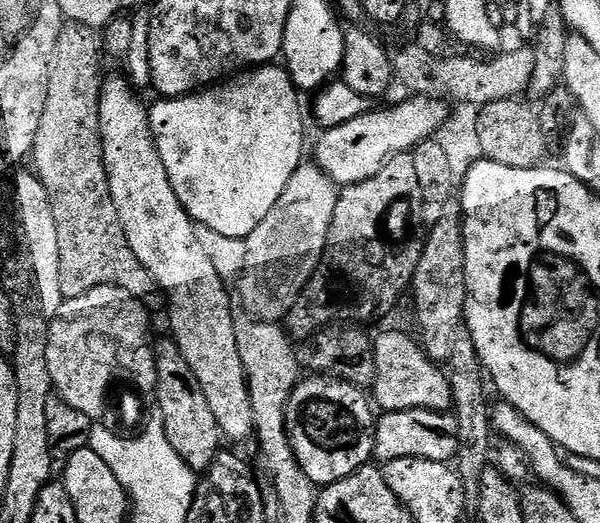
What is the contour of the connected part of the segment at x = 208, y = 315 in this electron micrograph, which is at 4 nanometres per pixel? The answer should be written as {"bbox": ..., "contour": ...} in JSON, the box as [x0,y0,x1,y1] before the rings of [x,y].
{"bbox":[100,76,256,442],"contour":[[[125,76],[107,77],[103,81],[100,96],[100,136],[110,195],[116,204],[120,224],[124,224],[124,236],[128,236],[132,252],[136,252],[136,260],[140,260],[140,264],[144,264],[144,268],[152,272],[159,291],[166,295],[168,315],[170,314],[169,333],[180,348],[184,360],[188,360],[188,368],[192,368],[196,380],[200,380],[200,388],[204,388],[204,396],[208,396],[208,404],[212,408],[212,416],[216,416],[216,424],[220,424],[223,435],[229,441],[230,438],[234,442],[242,442],[245,438],[253,439],[256,431],[252,400],[248,392],[244,364],[240,364],[240,348],[236,348],[235,307],[230,306],[227,283],[216,272],[212,260],[208,260],[204,244],[196,240],[194,219],[188,216],[176,192],[172,192],[168,172],[164,172],[164,160],[160,160],[160,152],[152,136],[150,111],[147,103],[142,103],[138,98],[141,98],[139,91],[130,85],[129,78]]]}

